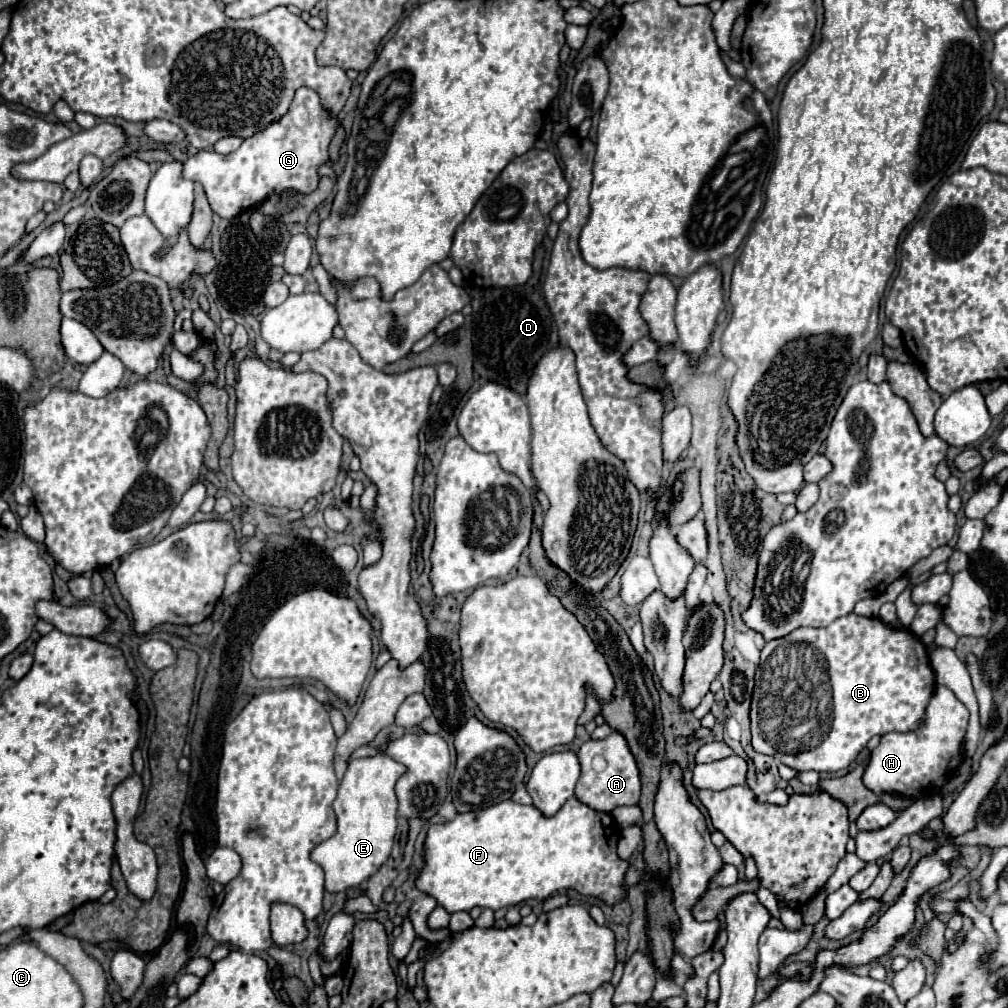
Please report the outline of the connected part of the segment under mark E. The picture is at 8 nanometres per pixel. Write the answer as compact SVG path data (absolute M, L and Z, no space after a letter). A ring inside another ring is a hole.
M384 751L370 759L350 761L348 771L340 781L338 797L332 803L338 819L338 829L330 839L318 843L310 853L312 861L324 869L324 889L328 893L346 893L348 889L362 885L388 859L396 833L398 801L394 797L394 785L400 775L402 765L386 757Z

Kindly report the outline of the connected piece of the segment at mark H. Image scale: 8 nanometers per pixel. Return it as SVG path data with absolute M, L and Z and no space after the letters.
M936 687L922 727L914 733L886 733L870 753L862 783L872 793L894 793L910 799L932 797L962 763L962 739L968 727L968 709L946 687Z

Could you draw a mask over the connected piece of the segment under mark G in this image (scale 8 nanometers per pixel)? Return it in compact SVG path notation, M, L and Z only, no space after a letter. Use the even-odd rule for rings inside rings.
M302 87L294 95L290 111L280 121L274 121L264 131L244 139L230 155L220 155L210 149L198 151L182 163L182 177L200 181L210 207L220 217L232 219L250 209L252 203L266 199L270 193L282 193L286 189L296 189L298 193L314 191L320 179L318 167L328 161L328 145L336 129L336 117L326 117L318 95L312 89Z

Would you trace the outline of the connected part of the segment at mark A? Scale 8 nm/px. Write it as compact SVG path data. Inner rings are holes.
M612 733L610 737L602 739L602 741L594 741L594 739L586 741L578 751L578 759L580 759L582 775L580 775L578 785L576 785L576 799L580 803L588 805L590 809L594 809L598 813L612 813L614 807L638 803L638 797L640 797L638 767L634 765L634 757L626 745L626 739L620 733ZM596 757L604 759L602 769L596 769L592 765L592 761Z

